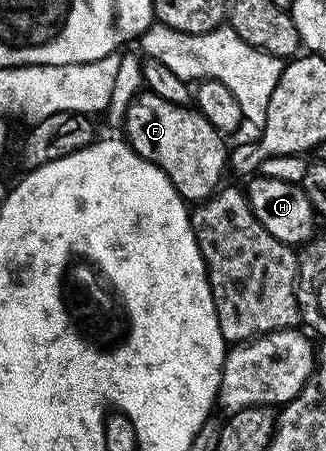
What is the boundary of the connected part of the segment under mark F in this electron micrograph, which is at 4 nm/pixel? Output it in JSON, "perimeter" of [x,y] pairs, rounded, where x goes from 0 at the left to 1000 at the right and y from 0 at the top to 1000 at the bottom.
{"perimeter":[[[442,197],[399,224],[374,271],[377,286],[393,324],[408,326],[448,357],[485,366],[485,375],[497,375],[497,384],[521,392],[543,428],[580,452],[598,455],[620,441],[638,441],[678,412],[675,395],[684,392],[687,379],[693,388],[699,370],[702,328],[687,326],[690,302],[666,290],[656,277],[644,277],[644,268],[632,268],[610,242],[497,224],[497,215],[475,211],[463,197]]]}

